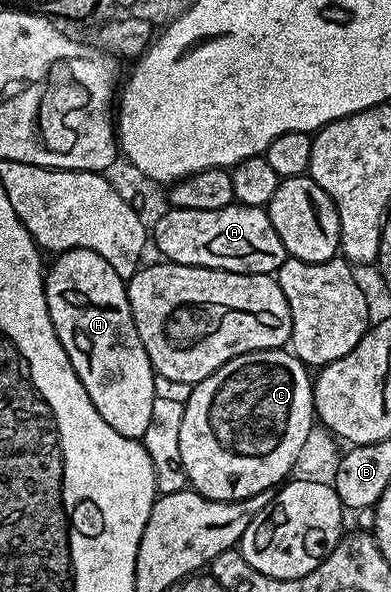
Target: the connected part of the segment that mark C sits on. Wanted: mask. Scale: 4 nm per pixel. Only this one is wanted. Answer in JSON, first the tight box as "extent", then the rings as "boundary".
{"extent":[181,348,317,502],"boundary":[[[280,348],[278,350],[258,350],[237,356],[225,364],[221,364],[221,368],[217,368],[217,372],[213,372],[205,380],[194,383],[190,387],[191,395],[183,402],[183,419],[181,420],[181,464],[187,473],[190,489],[209,500],[221,500],[222,502],[240,502],[257,496],[257,492],[275,490],[290,475],[301,448],[304,447],[305,438],[317,422],[315,401],[311,391],[313,378],[310,373],[308,375],[307,373],[309,373],[308,367],[300,358],[296,358],[290,349]]]}

